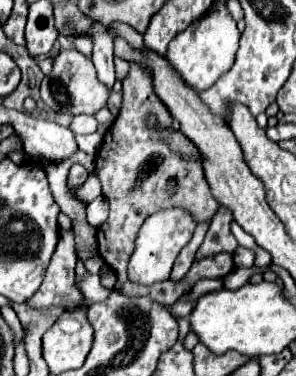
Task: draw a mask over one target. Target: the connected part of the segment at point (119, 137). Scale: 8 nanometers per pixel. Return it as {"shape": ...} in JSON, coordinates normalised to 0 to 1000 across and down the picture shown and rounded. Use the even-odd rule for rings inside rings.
{"shape":[[[439,170],[439,197],[419,213],[412,229],[412,287],[399,314],[385,319],[378,340],[358,351],[338,404],[324,404],[324,463],[345,484],[345,516],[372,543],[372,574],[365,585],[331,606],[324,644],[331,644],[331,676],[365,697],[372,713],[399,729],[392,761],[432,782],[432,787],[507,787],[514,798],[581,814],[635,766],[649,766],[682,739],[757,739],[784,713],[784,676],[730,676],[709,686],[689,686],[676,697],[655,697],[642,723],[615,750],[541,750],[514,761],[473,761],[426,745],[426,707],[459,654],[459,622],[486,585],[514,574],[520,564],[547,553],[588,553],[615,548],[628,553],[662,590],[709,585],[723,564],[736,559],[730,527],[716,521],[703,484],[689,479],[682,441],[662,436],[662,426],[622,426],[601,404],[581,404],[554,372],[541,372],[534,340],[574,340],[581,314],[568,287],[527,261],[514,239],[514,207],[493,186],[480,186],[466,170]],[[520,303],[527,309],[527,340],[500,340],[493,314]]]}

